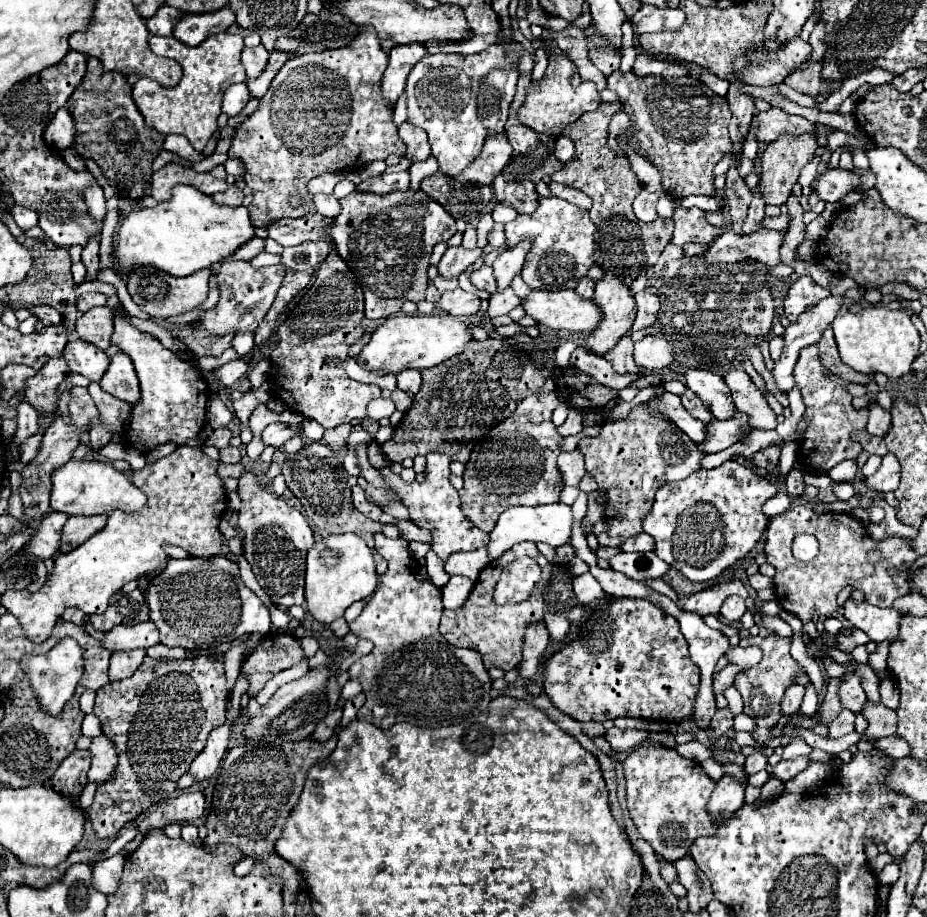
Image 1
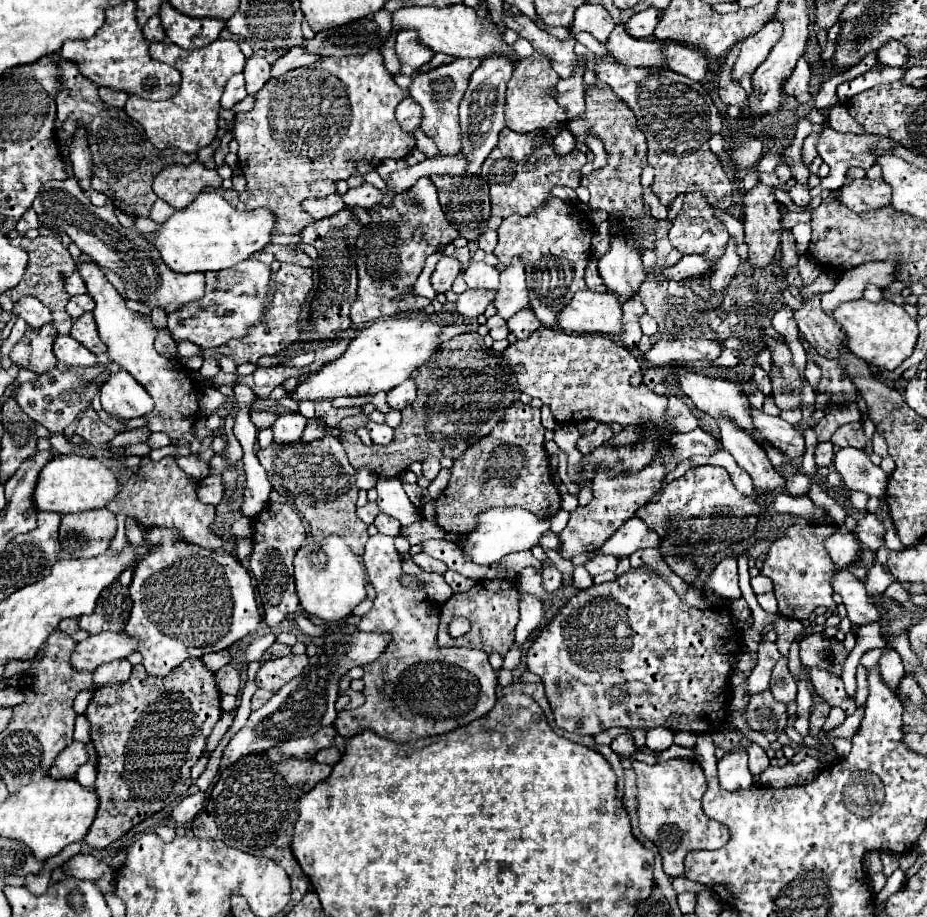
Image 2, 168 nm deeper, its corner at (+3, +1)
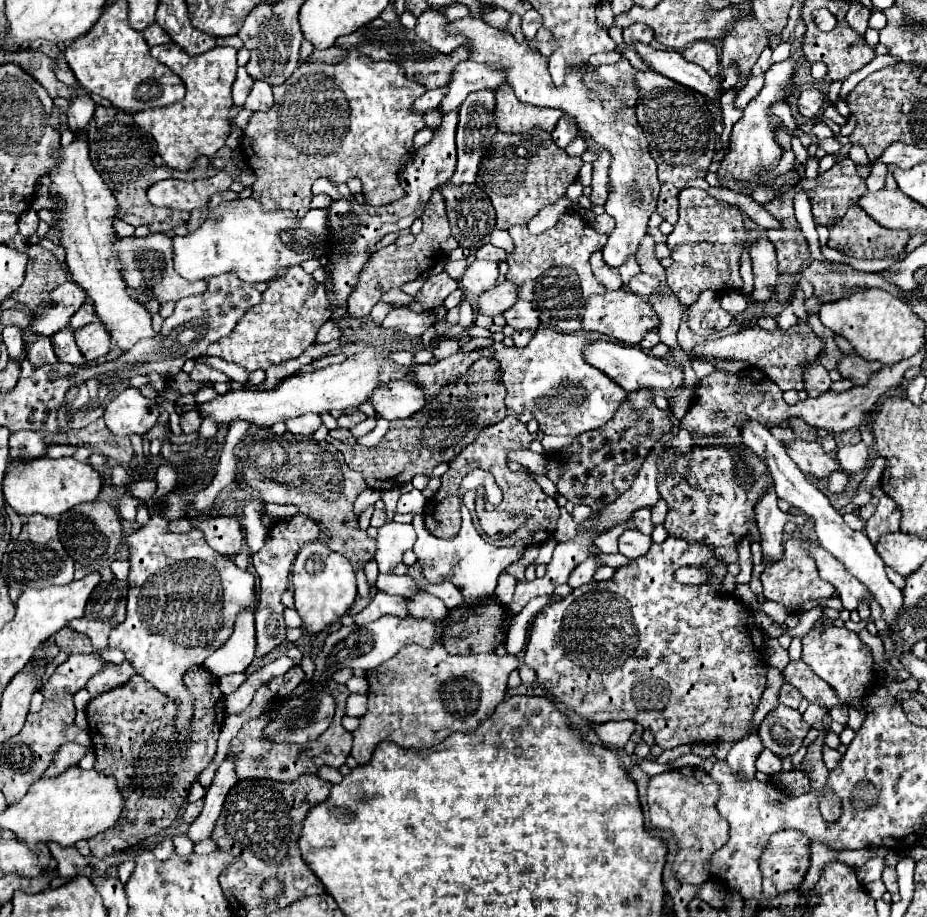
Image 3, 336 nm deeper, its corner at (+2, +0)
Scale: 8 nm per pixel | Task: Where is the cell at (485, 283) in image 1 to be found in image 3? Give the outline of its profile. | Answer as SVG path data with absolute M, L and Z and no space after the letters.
M475 259L463 273L461 277L461 285L467 293L471 295L479 295L491 287L497 285L499 279L499 267L495 261L483 261L483 259Z

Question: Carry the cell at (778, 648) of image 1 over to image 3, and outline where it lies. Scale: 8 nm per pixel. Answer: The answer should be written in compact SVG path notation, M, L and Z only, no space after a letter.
M777 705L773 711L769 711L759 725L763 745L779 757L795 753L801 747L807 731L809 725L801 719L801 713L785 705Z

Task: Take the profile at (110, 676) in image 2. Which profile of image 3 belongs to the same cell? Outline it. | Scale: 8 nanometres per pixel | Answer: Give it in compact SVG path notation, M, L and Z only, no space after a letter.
M123 661L121 665L113 665L113 663L107 663L95 677L89 679L87 683L87 691L97 697L105 691L111 691L123 683L127 683L131 677L135 675L135 669L131 667L129 661Z

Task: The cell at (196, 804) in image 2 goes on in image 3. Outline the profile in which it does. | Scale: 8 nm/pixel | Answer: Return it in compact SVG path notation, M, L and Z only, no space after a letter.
M199 799L199 801L195 801L195 803L189 803L189 805L185 807L185 811L183 811L183 819L185 819L187 823L193 823L193 821L197 819L197 815L201 813L201 809L203 809L203 799Z

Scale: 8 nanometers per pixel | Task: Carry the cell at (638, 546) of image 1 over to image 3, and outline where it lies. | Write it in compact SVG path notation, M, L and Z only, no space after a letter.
M627 529L619 537L619 553L623 553L629 559L637 559L649 551L651 543L653 543L651 535L641 533L639 529Z

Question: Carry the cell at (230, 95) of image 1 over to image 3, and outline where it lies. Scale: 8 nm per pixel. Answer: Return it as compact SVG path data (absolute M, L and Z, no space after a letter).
M239 67L239 69L237 69L237 79L235 79L235 83L233 83L233 105L243 107L249 91L251 91L251 87L253 87L251 75L247 75L245 67Z

